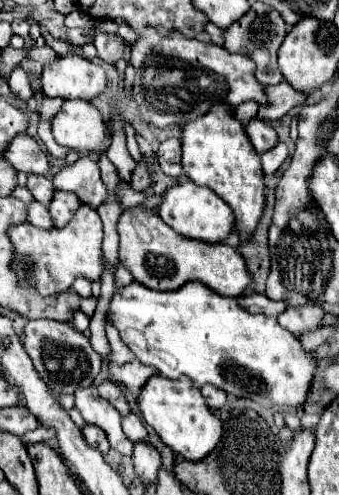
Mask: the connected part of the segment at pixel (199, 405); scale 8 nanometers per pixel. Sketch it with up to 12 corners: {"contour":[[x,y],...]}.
{"contour":[[156,373],[138,393],[144,423],[188,461],[222,437],[200,389]]}

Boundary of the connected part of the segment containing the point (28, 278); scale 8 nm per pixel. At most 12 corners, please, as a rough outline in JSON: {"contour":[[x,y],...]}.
{"contour":[[102,221],[14,225],[12,269],[42,297],[102,275]]}

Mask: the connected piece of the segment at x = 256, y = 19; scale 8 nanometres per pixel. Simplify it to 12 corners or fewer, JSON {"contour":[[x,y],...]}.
{"contour":[[256,1],[222,31],[222,47],[256,63],[262,85],[282,81],[276,57],[288,31]]}

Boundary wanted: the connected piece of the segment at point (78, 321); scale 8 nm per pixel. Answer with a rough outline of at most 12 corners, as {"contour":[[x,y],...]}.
{"contour":[[78,309],[72,313],[70,325],[86,331],[90,317]]}

